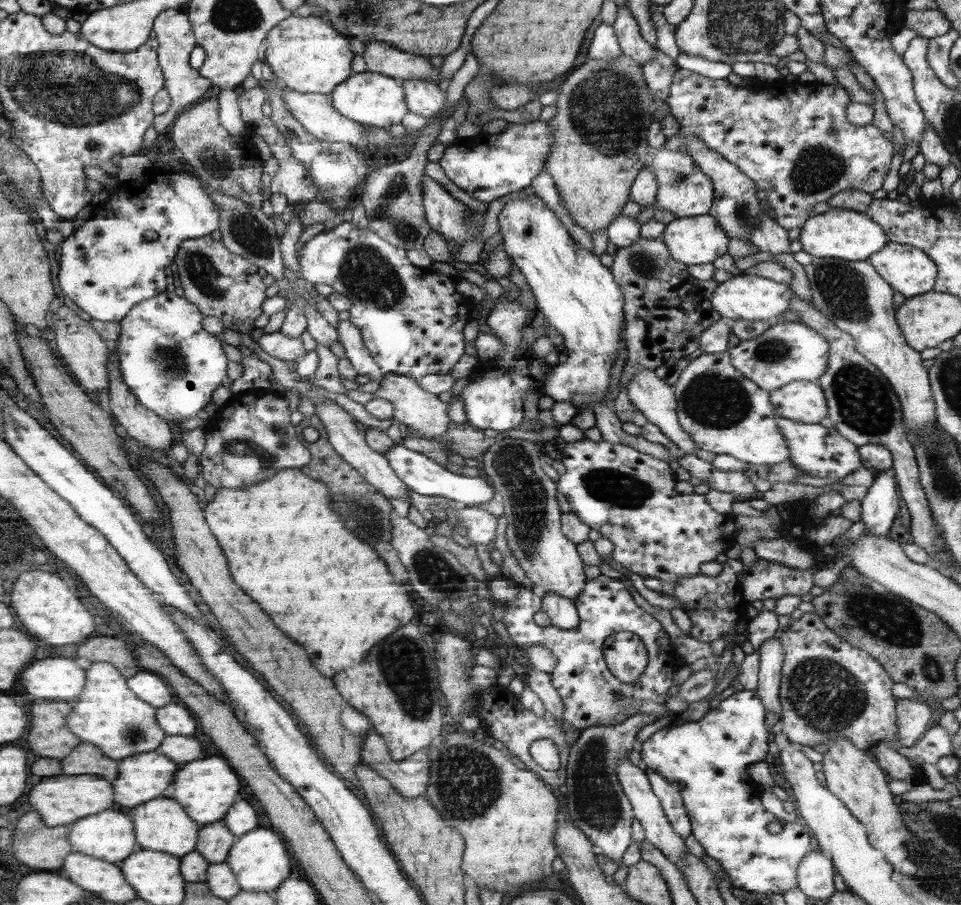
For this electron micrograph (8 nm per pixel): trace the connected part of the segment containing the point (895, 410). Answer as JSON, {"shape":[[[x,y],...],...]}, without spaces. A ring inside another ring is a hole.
{"shape":[[[792,294],[791,310],[800,314],[800,322],[824,335],[831,344],[828,371],[821,376],[818,382],[826,393],[829,406],[828,417],[836,423],[836,430],[857,447],[879,444],[885,446],[892,453],[892,469],[895,471],[897,488],[906,501],[912,517],[914,543],[924,548],[933,566],[937,566],[932,543],[938,535],[936,532],[938,527],[934,526],[934,518],[929,507],[927,494],[924,493],[922,482],[919,480],[919,465],[915,459],[915,447],[905,428],[899,397],[896,396],[891,383],[880,372],[880,369],[876,368],[876,365],[858,351],[858,342],[851,333],[844,332],[835,324],[835,321],[824,316],[812,302],[802,301],[796,294]]]}

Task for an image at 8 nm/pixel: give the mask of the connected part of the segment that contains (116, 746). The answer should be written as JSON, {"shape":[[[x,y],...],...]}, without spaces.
{"shape":[[[95,662],[86,672],[85,690],[72,702],[73,708],[68,716],[69,728],[80,734],[82,742],[96,744],[105,755],[117,761],[161,746],[168,734],[158,723],[158,709],[136,696],[127,685],[127,677],[116,665]]]}

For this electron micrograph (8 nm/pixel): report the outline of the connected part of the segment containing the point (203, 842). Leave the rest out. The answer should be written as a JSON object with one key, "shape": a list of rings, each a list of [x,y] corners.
{"shape":[[[224,821],[202,825],[195,850],[207,858],[209,863],[224,863],[237,840],[239,836],[236,836]]]}

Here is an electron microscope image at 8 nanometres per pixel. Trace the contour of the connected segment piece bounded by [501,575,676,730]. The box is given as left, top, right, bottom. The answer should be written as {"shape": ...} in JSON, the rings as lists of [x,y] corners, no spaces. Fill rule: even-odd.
{"shape":[[[600,575],[588,577],[587,584],[575,598],[575,605],[580,626],[576,630],[560,630],[554,626],[546,628],[534,622],[533,615],[541,611],[542,597],[532,589],[524,588],[515,582],[519,595],[514,602],[508,604],[502,622],[509,637],[518,647],[532,645],[545,646],[557,658],[557,667],[549,674],[552,684],[556,687],[563,704],[562,718],[565,724],[576,730],[584,730],[598,726],[604,720],[617,720],[618,716],[633,716],[630,709],[615,703],[617,696],[633,698],[634,700],[653,700],[665,702],[668,690],[674,682],[676,672],[676,652],[670,646],[670,636],[664,632],[662,624],[654,615],[648,614],[632,597],[632,594],[620,579]],[[628,631],[640,636],[647,647],[649,664],[645,667],[639,681],[625,685],[608,669],[602,654],[602,643],[606,637]]]}

